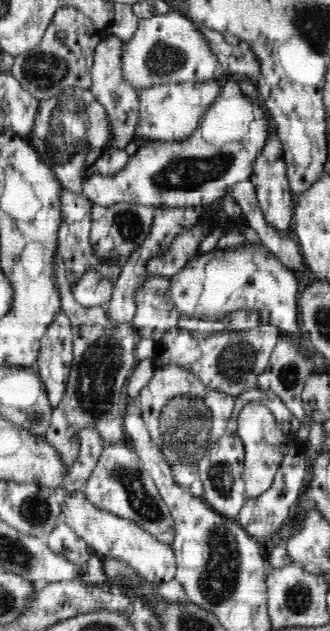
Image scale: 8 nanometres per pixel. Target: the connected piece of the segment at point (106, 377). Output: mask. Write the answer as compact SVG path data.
M55 254L55 286L62 303L61 312L67 314L73 334L73 362L61 402L54 408L53 427L43 437L59 450L67 465L79 458L79 430L96 428L104 444L126 441L123 414L126 406L126 382L138 358L135 356L137 331L132 322L114 324L107 315L107 306L85 307L74 301L68 282L65 262Z

